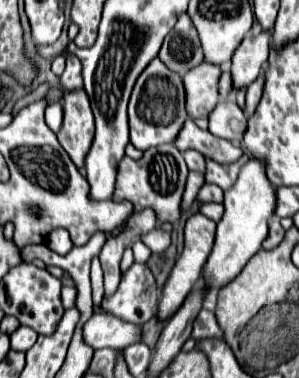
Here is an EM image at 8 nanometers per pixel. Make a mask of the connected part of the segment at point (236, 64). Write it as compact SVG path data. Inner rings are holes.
M261 32L259 36L247 36L241 46L235 50L231 76L233 76L233 92L247 88L263 70L263 64L269 56L269 34Z

